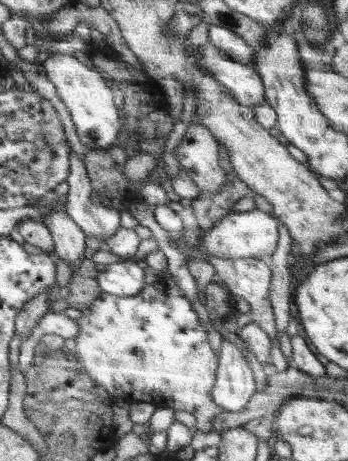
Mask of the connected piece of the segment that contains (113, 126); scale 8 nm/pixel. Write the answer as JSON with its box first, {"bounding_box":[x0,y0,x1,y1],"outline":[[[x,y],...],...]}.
{"bounding_box":[43,53,122,150],"outline":[[[69,53],[50,55],[43,64],[48,78],[55,84],[61,100],[66,104],[76,124],[78,137],[88,150],[106,150],[118,143],[122,112],[115,105],[115,89],[97,68],[91,69]]]}

